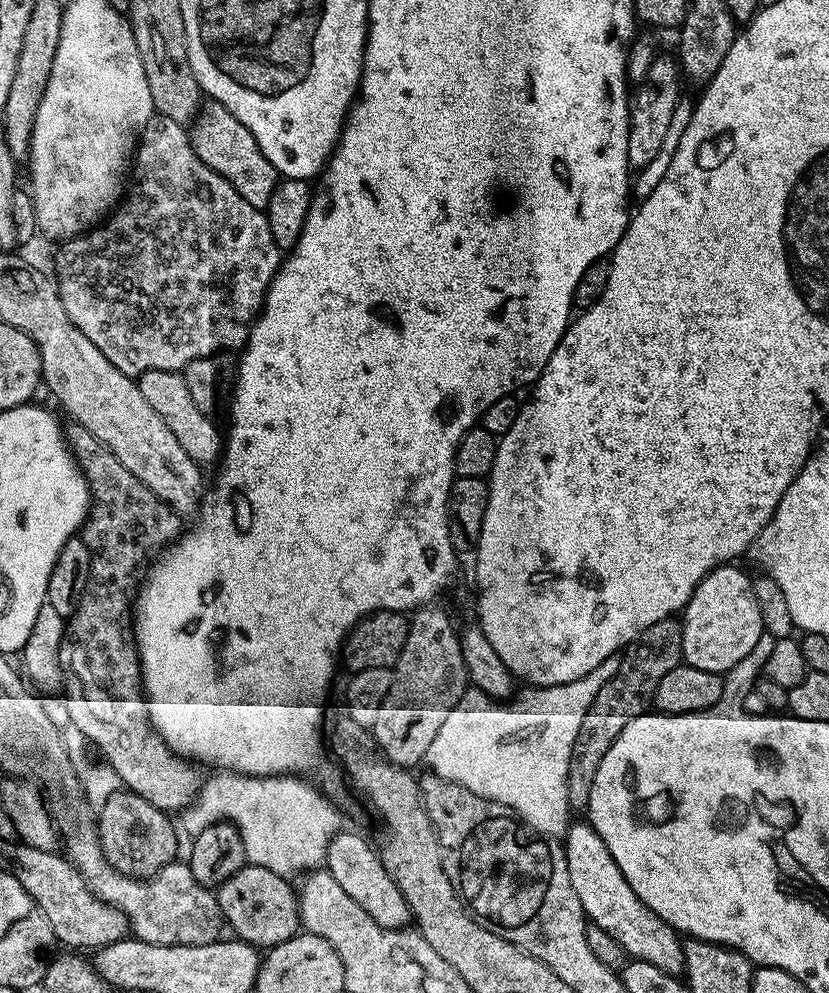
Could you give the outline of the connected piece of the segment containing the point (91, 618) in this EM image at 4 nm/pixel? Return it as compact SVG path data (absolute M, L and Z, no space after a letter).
M75 422L69 425L66 428L68 447L72 449L80 473L88 479L90 507L82 525L82 539L92 557L86 590L78 602L78 610L67 617L60 647L60 668L64 671L62 692L70 710L68 722L100 748L103 761L117 772L121 785L127 791L146 798L146 802L150 802L150 806L158 806L158 810L180 814L195 803L206 776L200 773L203 771L195 763L170 750L148 716L148 702L142 691L140 656L136 653L134 597L138 591L138 573L153 559L154 554L181 535L182 520L169 504L163 504L150 489L142 486L142 482L138 482L138 478L134 478L134 474L130 474L130 470L126 470L114 454L110 454L106 445L96 441L90 430Z

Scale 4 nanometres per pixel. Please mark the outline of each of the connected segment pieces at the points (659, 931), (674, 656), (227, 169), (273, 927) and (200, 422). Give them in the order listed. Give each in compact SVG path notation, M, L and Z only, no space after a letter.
M587 822L569 823L568 832L563 836L562 843L566 866L570 870L570 886L574 886L574 894L578 894L578 902L582 902L585 917L602 930L606 930L606 934L610 934L614 942L622 945L625 953L632 960L650 962L658 966L658 970L666 970L666 974L680 976L685 969L684 945L681 937L676 929L669 926L662 918L658 918L658 914L654 914L654 910L650 910L650 906L646 906L646 902L642 902L638 894L634 894L634 890L630 890L630 882L626 882L622 870L618 870L614 862L614 854L606 850L606 842L602 842L602 838L592 829L592 825Z
M676 618L654 622L654 626L650 626L633 644L624 649L614 678L610 678L610 682L606 682L606 686L602 686L602 690L598 690L598 698L594 698L594 702L590 702L590 710L586 714L586 718L582 718L582 727L578 730L578 738L574 738L574 750L570 750L570 762L568 763L569 809L587 809L590 786L594 786L594 774L598 774L598 766L602 766L602 758L606 758L606 750L610 750L610 746L614 746L614 738L618 738L618 734L622 734L622 730L626 730L626 722L643 716L653 707L658 682L662 682L662 678L666 678L666 674L670 674L670 670L678 667L683 658L682 624Z
M216 100L201 103L200 112L190 125L190 135L194 154L198 154L198 158L202 158L202 162L214 170L214 174L226 178L226 182L230 182L230 186L234 186L234 190L238 190L238 194L250 202L250 206L267 209L278 179L276 167L270 158L266 158L266 154L262 154L254 134L250 134L250 130L246 130L246 126L242 126L242 122L238 122L238 118L226 110L226 106Z
M246 863L243 868L226 878L215 889L216 901L220 907L220 913L224 916L224 923L230 929L233 928L235 935L248 944L252 944L257 950L267 950L286 942L291 936L297 935L301 931L300 922L300 901L295 887L288 885L289 881L285 877L279 876L271 870L263 869L262 866Z
M150 370L143 372L138 378L142 398L154 406L154 414L170 426L170 434L178 438L182 445L182 450L190 454L190 458L198 465L215 465L222 456L222 432L216 429L216 420L211 416L204 416L198 406L190 398L190 389L186 387L183 375L180 372L171 372L170 370Z

